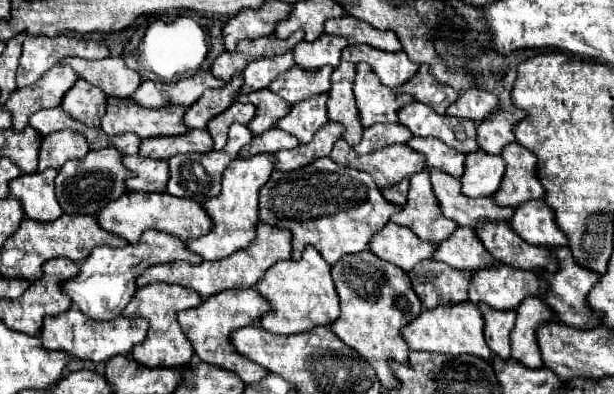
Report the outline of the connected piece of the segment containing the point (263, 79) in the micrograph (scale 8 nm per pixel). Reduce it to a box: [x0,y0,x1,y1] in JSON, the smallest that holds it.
[239,51,295,95]

